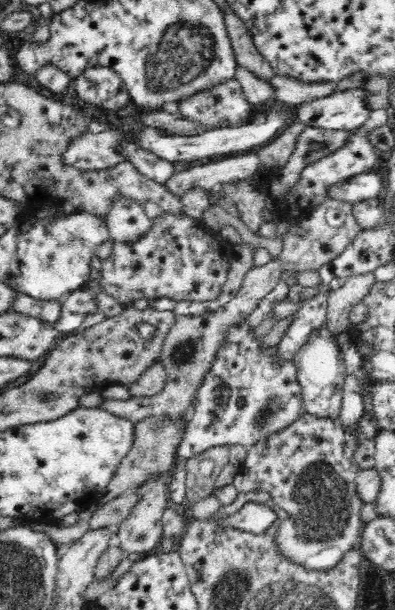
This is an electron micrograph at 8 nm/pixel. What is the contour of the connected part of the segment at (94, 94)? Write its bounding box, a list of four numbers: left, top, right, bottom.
[72,66,130,108]

